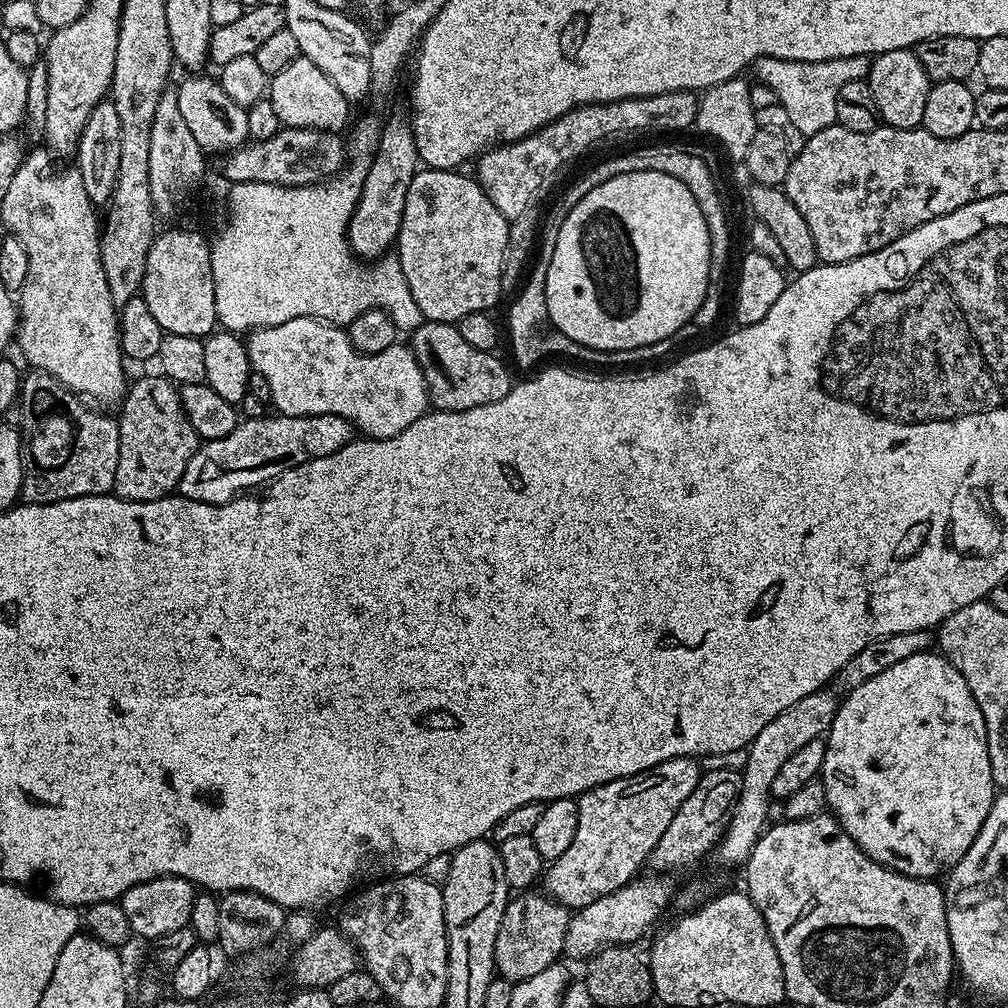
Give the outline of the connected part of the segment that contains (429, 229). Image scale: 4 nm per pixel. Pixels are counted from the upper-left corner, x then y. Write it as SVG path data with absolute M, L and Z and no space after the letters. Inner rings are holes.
M425 167L417 171L406 190L398 255L410 294L414 294L414 302L418 302L418 310L422 310L428 322L457 322L464 315L476 311L487 313L495 306L496 299L502 296L500 279L504 269L504 253L508 250L510 220L496 209L494 202L490 202L484 189L471 175L463 176L462 173L460 170Z

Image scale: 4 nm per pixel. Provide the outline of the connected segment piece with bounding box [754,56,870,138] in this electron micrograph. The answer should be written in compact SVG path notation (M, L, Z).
M759 56L754 61L755 79L774 90L776 103L790 114L790 122L807 137L826 130L837 123L836 108L842 86L867 77L870 60L867 56L847 56L837 60L779 60L773 56Z

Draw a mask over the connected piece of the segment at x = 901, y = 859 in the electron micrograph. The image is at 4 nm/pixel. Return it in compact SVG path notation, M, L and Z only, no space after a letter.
M925 650L916 655L910 655L905 661L898 662L895 666L884 667L871 673L869 680L862 681L845 700L839 701L832 725L826 732L824 761L828 764L828 780L824 783L824 789L826 792L832 792L832 800L840 800L840 788L832 788L832 776L836 776L836 784L840 784L840 776L844 776L844 780L848 780L852 788L864 788L864 792L872 796L872 857L874 860L879 865L896 866L910 874L928 874L935 879L951 871L973 844L974 838L978 836L978 832L985 824L987 814L992 809L996 797L996 785L990 770L985 719L982 718L980 706L974 700L959 667L951 659L948 661L931 652Z

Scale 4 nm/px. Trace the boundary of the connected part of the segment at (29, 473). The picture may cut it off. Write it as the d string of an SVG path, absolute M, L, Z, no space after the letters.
M39 370L31 374L33 376L23 377L18 397L20 454L26 473L24 483L20 485L19 499L26 504L53 504L65 499L69 491L68 475L88 483L74 488L77 496L107 493L116 482L120 453L119 423L108 417L111 415L91 412L87 408L89 405L74 391L64 387L57 376Z

